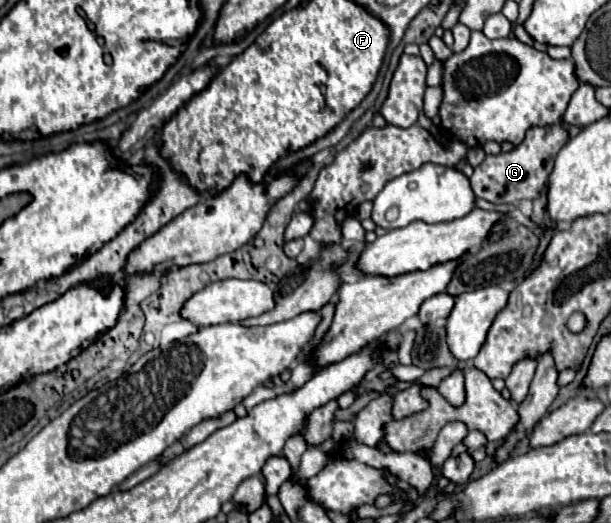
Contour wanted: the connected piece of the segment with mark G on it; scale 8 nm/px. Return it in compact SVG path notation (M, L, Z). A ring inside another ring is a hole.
M560 123L528 129L524 141L516 145L512 151L486 155L486 159L478 167L474 167L474 173L470 177L472 189L476 191L478 197L490 203L516 203L520 199L536 199L540 191L546 187L548 175L552 171L552 163L566 141L568 141L568 135Z

